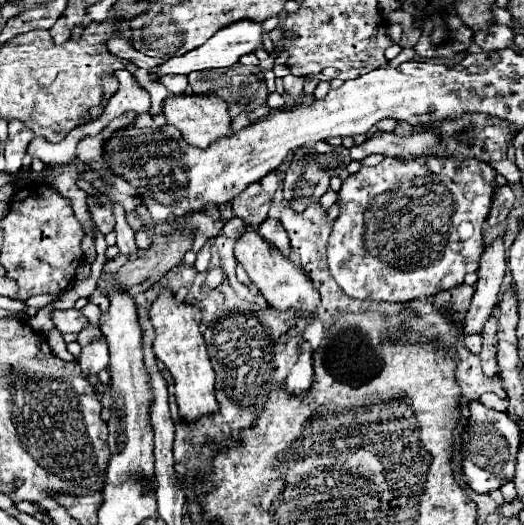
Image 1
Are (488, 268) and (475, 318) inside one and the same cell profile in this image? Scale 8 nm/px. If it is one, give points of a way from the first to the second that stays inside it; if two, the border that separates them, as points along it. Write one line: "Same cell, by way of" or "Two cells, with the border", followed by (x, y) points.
Same cell, by way of (488, 291), (482, 312)

